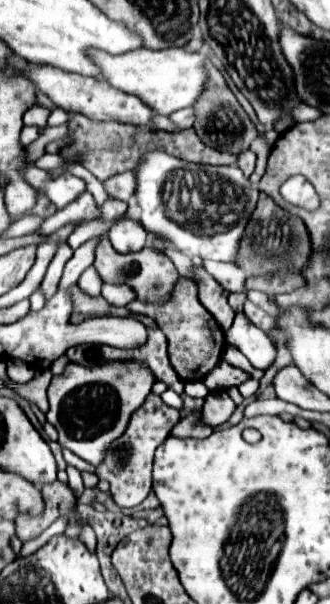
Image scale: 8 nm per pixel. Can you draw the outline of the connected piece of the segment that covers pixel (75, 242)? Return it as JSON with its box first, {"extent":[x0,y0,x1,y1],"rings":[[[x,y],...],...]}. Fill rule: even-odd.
{"extent":[67,214,128,250],"rings":[[[125,214],[123,216],[116,217],[115,219],[110,221],[97,219],[82,224],[81,226],[78,226],[79,228],[76,228],[74,232],[69,236],[67,243],[73,250],[75,250],[87,240],[103,234],[107,234],[111,226],[113,226],[113,224],[117,222],[117,220],[123,218],[128,218],[128,216]]]}

